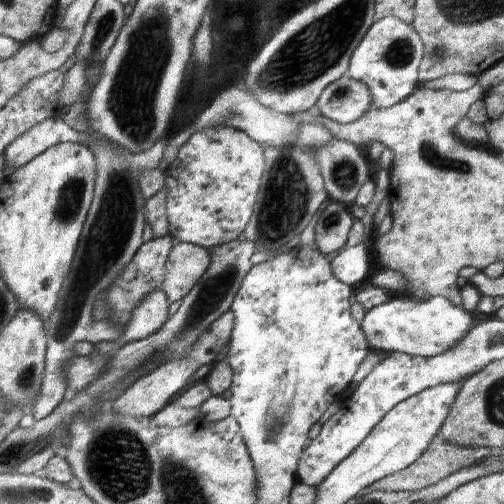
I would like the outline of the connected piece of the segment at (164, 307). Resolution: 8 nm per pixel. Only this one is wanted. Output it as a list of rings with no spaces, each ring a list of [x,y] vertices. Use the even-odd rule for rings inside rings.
[[[165,290],[152,292],[134,312],[130,326],[120,338],[121,345],[139,341],[158,334],[173,317],[170,314],[171,300]]]

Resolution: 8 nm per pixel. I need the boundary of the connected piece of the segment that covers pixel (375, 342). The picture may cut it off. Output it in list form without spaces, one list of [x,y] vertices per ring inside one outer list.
[[[405,294],[365,311],[360,325],[368,341],[369,350],[388,354],[396,351],[410,356],[432,358],[454,348],[454,344],[458,344],[470,332],[472,324],[474,318],[444,296],[420,300]]]

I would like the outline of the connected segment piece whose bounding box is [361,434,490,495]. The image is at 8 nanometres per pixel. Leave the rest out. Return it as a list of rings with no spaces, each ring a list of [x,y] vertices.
[[[440,434],[434,436],[433,442],[429,444],[429,448],[421,456],[418,456],[414,463],[408,467],[403,468],[400,472],[395,472],[393,475],[385,476],[384,479],[377,480],[376,483],[370,484],[370,487],[366,487],[361,493],[370,494],[372,491],[380,492],[396,492],[396,491],[408,491],[408,492],[420,492],[444,478],[448,478],[450,474],[458,472],[460,468],[466,468],[466,466],[474,466],[478,464],[480,460],[484,460],[486,456],[490,456],[490,449],[484,446],[479,448],[472,448],[472,446],[456,446],[456,444],[450,444],[446,440],[440,438]]]

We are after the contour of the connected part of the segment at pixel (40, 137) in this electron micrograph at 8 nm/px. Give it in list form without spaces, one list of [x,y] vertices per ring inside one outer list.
[[[65,117],[49,118],[41,122],[9,146],[9,150],[5,153],[8,162],[6,168],[13,167],[15,170],[24,168],[49,148],[68,140],[78,140],[76,132],[78,130],[74,130]]]

